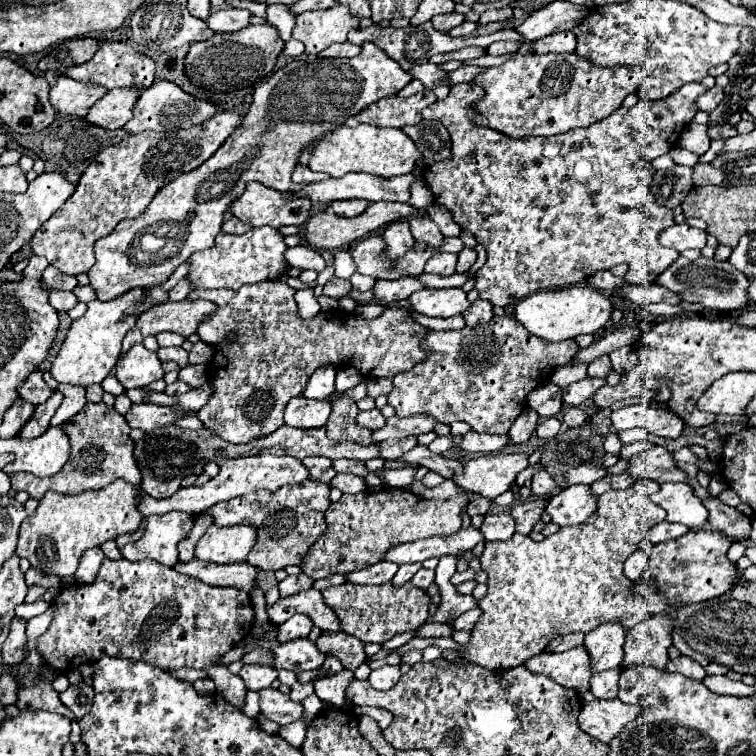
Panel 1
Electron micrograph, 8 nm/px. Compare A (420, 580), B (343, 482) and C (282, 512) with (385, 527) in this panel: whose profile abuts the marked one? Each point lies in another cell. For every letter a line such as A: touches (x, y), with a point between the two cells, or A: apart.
A: apart
B: touches (354, 493)
C: touches (320, 536)

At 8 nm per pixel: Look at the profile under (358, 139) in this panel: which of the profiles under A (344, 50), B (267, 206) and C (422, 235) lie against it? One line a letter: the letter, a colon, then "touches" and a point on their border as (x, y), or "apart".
A: apart
B: apart
C: apart

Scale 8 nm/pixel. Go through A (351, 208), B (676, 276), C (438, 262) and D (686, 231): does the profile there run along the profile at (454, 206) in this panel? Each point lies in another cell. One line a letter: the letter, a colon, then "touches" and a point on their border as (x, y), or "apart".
A: apart
B: touches (666, 268)
C: apart
D: touches (662, 244)

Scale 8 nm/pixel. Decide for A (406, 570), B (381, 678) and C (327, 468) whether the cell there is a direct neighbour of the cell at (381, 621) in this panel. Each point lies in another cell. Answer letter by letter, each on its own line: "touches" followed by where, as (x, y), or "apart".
A: touches (399, 585)
B: apart
C: apart

